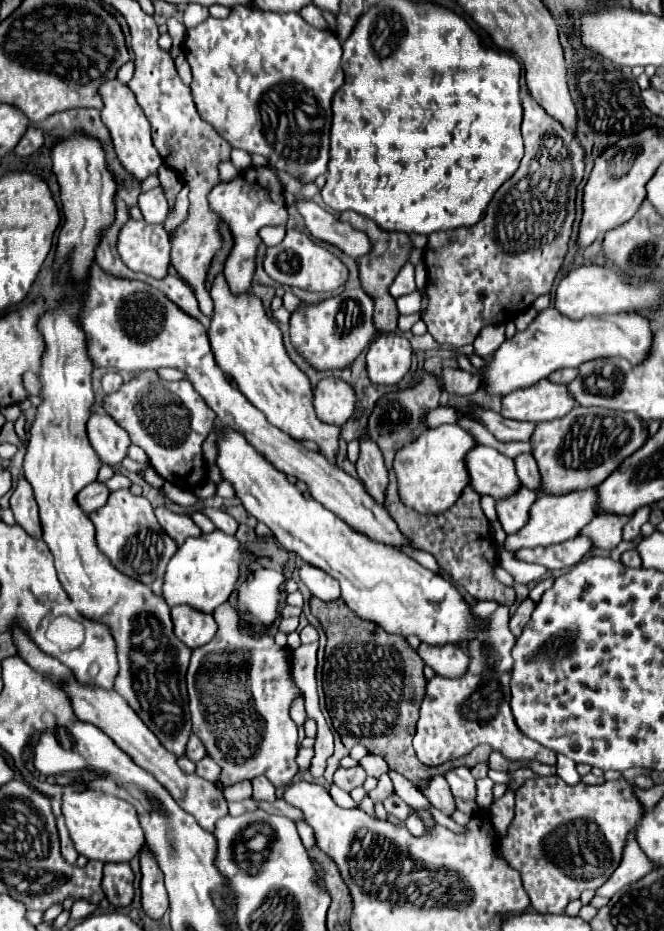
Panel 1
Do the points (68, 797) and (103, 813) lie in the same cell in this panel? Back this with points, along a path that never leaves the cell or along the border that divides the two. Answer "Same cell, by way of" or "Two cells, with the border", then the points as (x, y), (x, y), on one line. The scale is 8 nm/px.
Same cell, by way of (86, 807)

